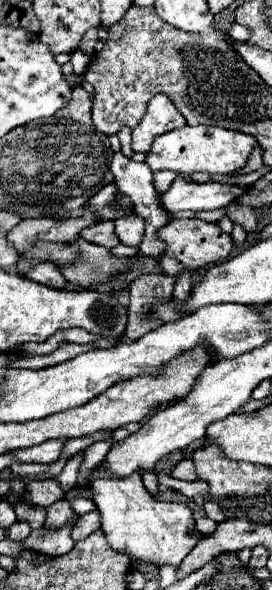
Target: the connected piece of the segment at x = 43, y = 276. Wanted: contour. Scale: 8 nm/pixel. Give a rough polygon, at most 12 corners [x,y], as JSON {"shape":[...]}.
{"shape":[[40,263],[26,277],[54,289],[64,289],[64,275],[52,263]]}

